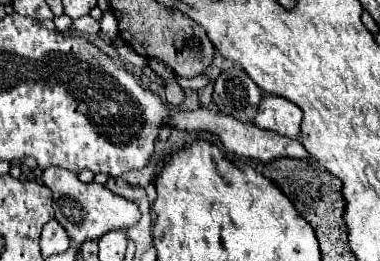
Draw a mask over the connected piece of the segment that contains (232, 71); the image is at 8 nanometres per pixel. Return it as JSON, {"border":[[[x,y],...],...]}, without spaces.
{"border":[[[241,66],[223,70],[213,84],[213,102],[219,112],[241,122],[253,122],[261,94],[261,88],[251,82]]]}

